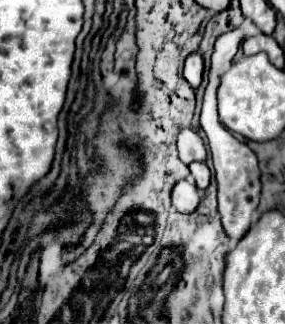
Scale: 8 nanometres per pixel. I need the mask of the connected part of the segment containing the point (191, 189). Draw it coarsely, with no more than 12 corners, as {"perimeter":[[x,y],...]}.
{"perimeter":[[189,180],[171,190],[173,208],[189,214],[199,206],[199,190]]}

